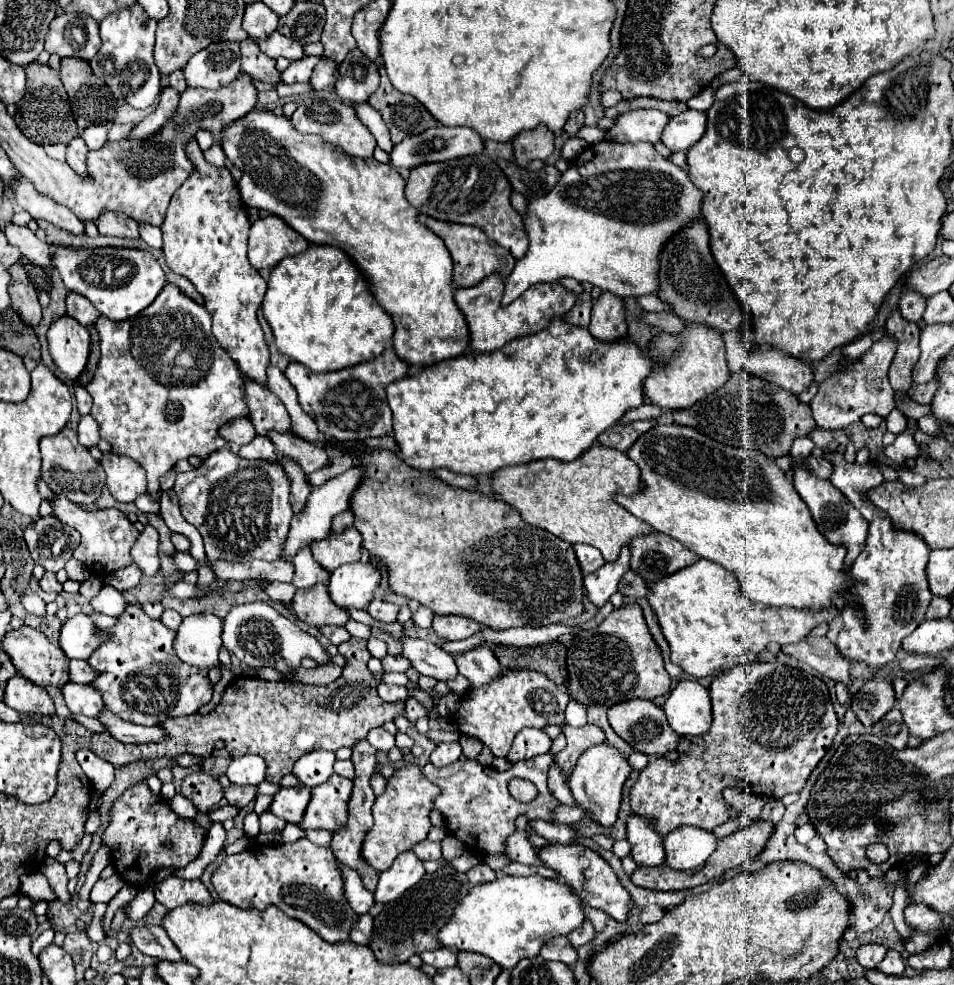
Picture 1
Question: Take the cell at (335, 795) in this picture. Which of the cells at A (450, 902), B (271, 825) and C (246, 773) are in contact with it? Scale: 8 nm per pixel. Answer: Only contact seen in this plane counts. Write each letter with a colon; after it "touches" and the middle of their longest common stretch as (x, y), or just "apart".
A: apart
B: apart
C: apart

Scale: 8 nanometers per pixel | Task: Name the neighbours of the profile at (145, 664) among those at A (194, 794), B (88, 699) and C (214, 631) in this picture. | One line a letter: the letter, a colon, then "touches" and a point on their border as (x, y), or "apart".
A: apart
B: touches (98, 691)
C: touches (180, 659)

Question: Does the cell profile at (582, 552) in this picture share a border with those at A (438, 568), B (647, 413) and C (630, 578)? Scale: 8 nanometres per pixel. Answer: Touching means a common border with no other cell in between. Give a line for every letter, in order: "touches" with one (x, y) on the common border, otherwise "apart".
A: touches (577, 560)
B: apart
C: apart

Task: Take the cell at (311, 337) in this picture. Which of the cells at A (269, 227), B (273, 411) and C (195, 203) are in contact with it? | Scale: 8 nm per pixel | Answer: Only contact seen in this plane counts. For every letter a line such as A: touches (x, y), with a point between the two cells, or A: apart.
A: touches (290, 256)
B: apart
C: touches (264, 294)

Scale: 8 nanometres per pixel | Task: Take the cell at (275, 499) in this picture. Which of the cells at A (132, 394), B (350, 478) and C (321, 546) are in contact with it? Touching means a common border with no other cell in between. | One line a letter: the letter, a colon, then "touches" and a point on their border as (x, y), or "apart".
A: touches (216, 450)
B: touches (287, 535)
C: apart

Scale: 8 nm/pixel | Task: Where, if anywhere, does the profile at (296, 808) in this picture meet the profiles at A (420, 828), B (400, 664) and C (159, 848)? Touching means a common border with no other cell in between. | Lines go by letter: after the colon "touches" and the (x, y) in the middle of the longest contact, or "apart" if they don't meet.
A: apart
B: apart
C: apart

